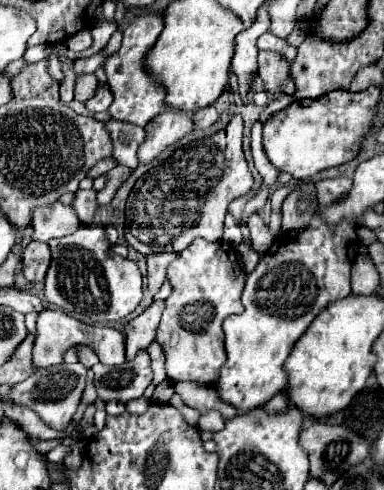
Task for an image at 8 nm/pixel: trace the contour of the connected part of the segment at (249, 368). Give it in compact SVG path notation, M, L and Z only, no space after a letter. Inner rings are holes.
M318 214L312 216L310 226L282 232L274 240L274 244L268 248L268 254L260 258L258 266L246 278L246 286L242 292L244 312L228 316L222 324L228 360L224 362L218 382L214 384L220 400L234 406L238 412L250 412L258 406L264 406L274 394L284 390L286 374L282 366L296 340L306 332L320 310L324 310L330 302L336 302L350 294L350 268L356 258L358 244L360 242L356 236L356 228L352 224L342 220L338 226L328 226Z

